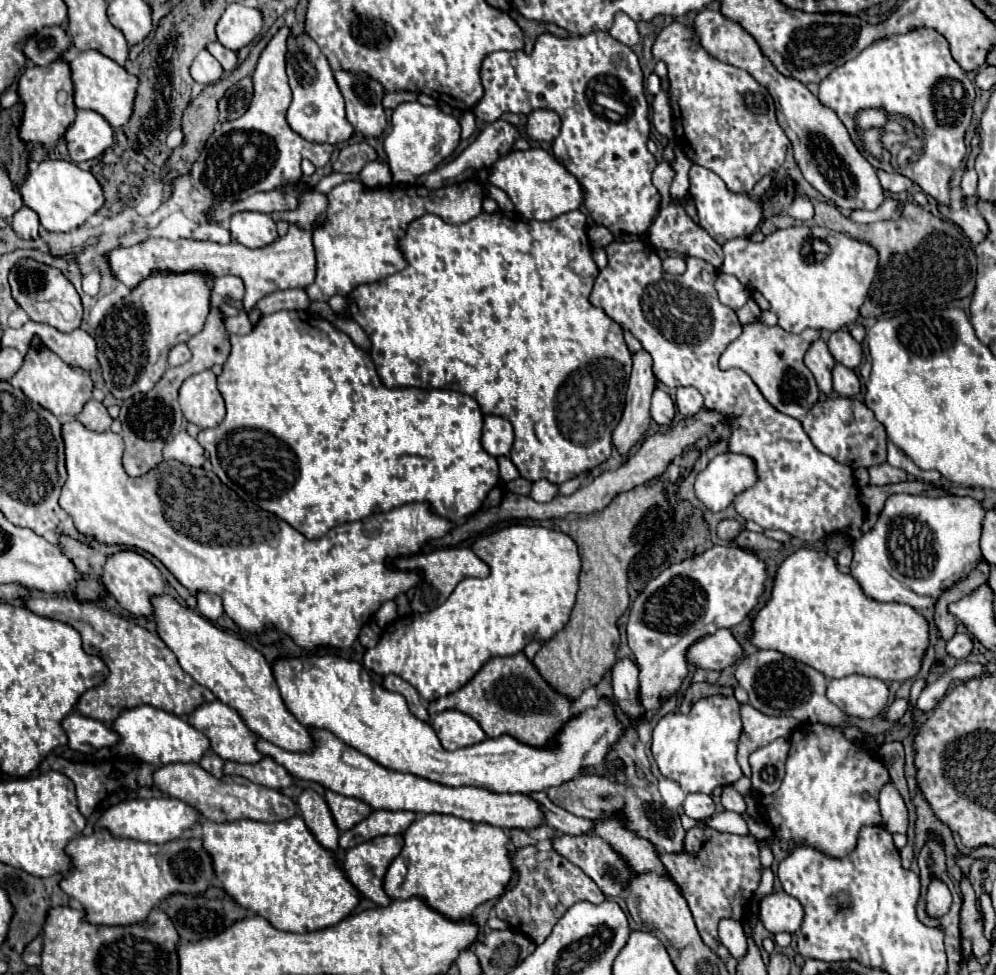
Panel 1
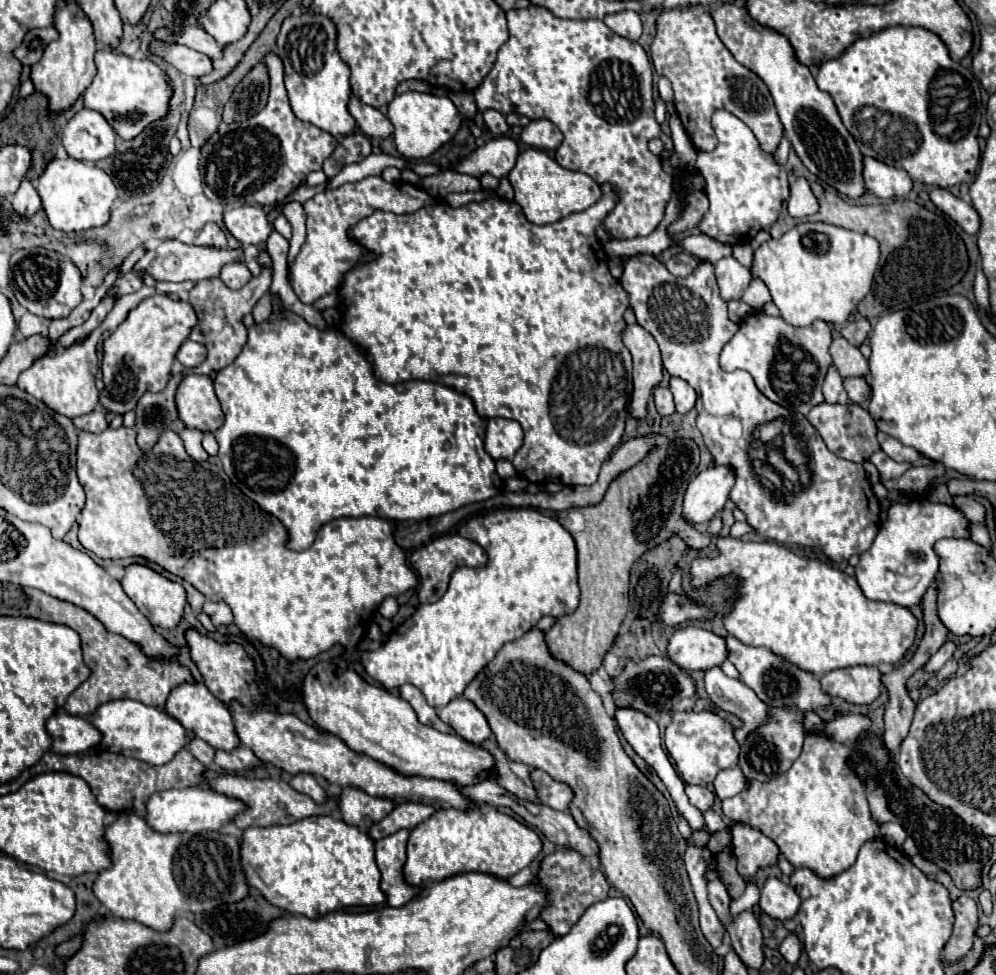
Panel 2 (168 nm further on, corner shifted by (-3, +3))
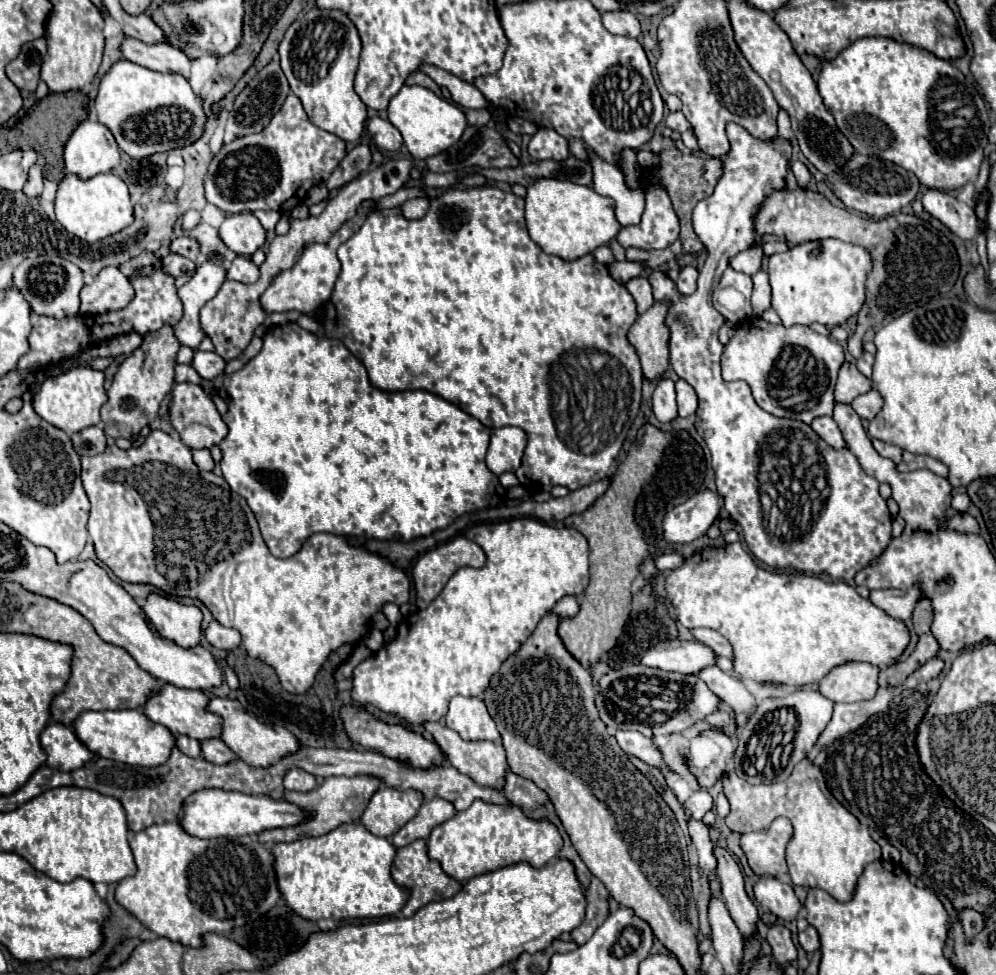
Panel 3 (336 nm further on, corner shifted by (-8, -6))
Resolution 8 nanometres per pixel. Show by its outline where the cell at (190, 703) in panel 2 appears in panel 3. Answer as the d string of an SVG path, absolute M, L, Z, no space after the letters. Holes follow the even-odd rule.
M164 682L142 706L142 712L148 716L148 720L166 726L172 734L186 734L190 738L200 740L200 736L220 736L220 716L206 710L208 696L200 690L186 690L178 688L174 684Z

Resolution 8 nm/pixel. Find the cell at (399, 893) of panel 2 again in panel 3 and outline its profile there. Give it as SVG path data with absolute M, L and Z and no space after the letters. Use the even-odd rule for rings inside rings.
M416 840L416 842L398 850L398 856L396 856L396 862L394 862L394 868L392 868L392 876L398 884L406 884L412 890L412 896L408 898L408 904L404 904L404 908L402 908L402 914L406 914L406 916L414 914L424 904L430 904L434 900L452 898L454 894L458 894L462 890L462 884L458 880L450 878L442 870L442 866L428 856L428 846L426 846L424 840Z

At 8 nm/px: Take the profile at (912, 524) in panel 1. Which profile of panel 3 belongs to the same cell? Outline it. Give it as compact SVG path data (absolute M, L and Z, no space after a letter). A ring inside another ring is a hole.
M910 588L910 590L872 590L870 600L878 608L882 608L888 616L896 620L908 620L912 616L912 610L916 602L920 600L920 590Z

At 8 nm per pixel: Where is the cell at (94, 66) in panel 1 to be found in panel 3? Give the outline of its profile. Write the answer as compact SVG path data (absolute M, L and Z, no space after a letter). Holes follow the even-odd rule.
M118 60L102 76L94 110L98 122L114 134L120 150L134 160L194 144L202 136L208 120L204 98L194 94L182 74L154 72L130 60Z

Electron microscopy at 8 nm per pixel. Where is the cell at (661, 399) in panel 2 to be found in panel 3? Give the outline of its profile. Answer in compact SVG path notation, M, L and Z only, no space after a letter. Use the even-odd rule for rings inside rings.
M660 378L658 380L656 390L652 394L652 404L654 404L654 414L660 422L670 422L678 416L674 382L670 378Z

